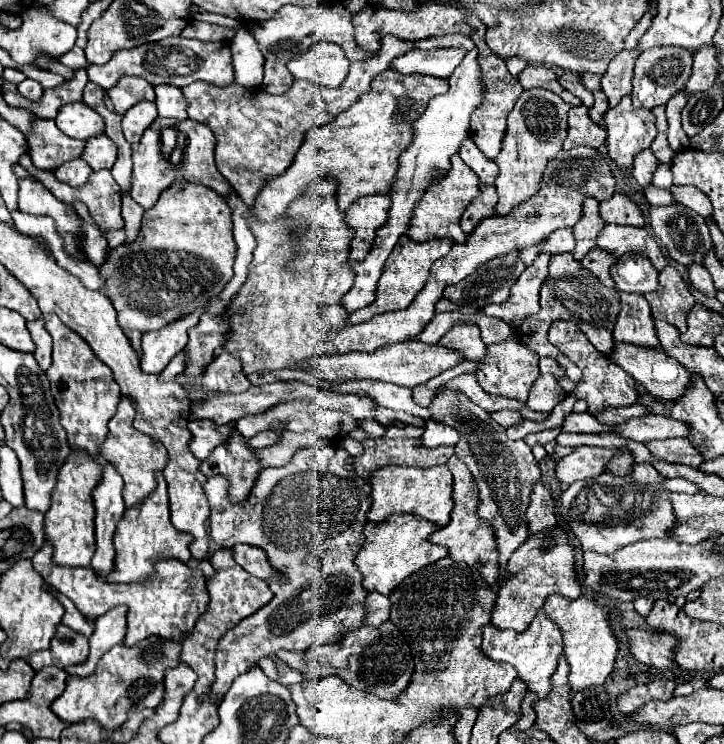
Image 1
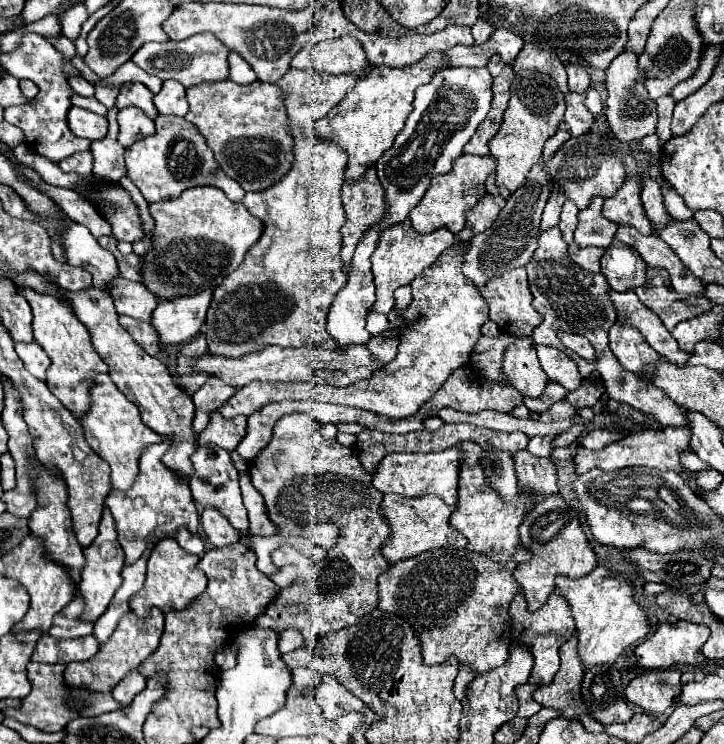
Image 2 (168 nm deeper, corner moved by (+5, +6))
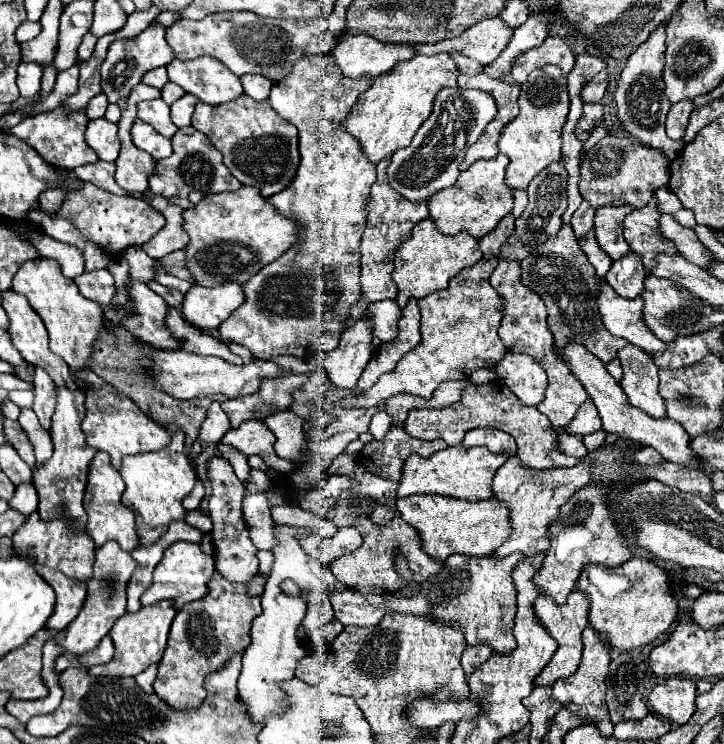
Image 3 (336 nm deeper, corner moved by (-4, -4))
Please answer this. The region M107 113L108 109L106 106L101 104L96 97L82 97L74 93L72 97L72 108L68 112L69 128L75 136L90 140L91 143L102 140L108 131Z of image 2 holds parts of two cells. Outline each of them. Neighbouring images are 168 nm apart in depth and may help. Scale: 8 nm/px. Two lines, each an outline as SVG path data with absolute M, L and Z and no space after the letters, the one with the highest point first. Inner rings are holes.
M74 93L72 97L72 105L96 112L96 114L102 116L106 116L108 113L106 106L101 104L96 97L82 97Z
M74 105L69 109L68 123L75 136L90 140L91 143L105 138L108 131L106 116Z

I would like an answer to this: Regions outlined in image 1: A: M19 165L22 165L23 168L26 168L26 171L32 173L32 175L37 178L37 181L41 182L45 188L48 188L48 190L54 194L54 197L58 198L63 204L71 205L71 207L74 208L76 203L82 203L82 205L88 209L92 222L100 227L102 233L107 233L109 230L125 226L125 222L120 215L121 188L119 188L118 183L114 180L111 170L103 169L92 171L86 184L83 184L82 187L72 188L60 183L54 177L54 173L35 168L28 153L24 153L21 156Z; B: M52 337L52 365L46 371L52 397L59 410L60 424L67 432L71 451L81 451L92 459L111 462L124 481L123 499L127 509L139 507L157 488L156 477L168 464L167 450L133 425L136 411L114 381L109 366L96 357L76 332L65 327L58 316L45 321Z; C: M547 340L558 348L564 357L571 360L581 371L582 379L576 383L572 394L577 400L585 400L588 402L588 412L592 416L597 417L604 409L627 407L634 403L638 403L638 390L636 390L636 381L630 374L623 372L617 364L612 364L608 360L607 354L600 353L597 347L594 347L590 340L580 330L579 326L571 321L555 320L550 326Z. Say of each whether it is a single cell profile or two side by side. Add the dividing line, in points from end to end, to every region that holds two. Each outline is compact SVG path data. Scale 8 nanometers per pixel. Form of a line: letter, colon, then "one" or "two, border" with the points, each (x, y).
A: one
B: two, border (121, 396), (116, 410), (107, 422), (108, 431), (99, 449), (100, 457)
C: one

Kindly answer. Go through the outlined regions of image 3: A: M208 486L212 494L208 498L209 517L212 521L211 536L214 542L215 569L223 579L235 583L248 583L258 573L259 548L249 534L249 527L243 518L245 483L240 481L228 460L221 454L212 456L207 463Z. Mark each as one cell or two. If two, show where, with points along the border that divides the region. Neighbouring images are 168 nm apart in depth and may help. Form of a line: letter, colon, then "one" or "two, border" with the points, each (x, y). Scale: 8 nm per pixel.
A: one

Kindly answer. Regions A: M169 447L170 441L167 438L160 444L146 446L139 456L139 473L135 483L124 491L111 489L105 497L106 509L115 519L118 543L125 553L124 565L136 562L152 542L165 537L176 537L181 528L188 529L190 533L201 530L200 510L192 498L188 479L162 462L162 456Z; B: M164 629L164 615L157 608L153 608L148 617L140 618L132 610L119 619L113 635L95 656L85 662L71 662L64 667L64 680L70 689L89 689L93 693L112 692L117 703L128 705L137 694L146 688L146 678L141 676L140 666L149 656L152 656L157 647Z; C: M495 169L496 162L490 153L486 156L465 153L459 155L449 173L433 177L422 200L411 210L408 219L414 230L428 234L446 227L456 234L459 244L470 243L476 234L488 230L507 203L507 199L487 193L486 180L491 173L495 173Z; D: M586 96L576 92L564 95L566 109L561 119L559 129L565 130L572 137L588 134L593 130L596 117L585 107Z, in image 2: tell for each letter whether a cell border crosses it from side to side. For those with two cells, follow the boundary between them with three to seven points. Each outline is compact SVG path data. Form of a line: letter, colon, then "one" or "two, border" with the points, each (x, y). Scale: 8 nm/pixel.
A: one
B: two, border (138, 670), (130, 670), (112, 688), (112, 691)
C: two, border (486, 192), (465, 215), (465, 224), (457, 234)
D: one

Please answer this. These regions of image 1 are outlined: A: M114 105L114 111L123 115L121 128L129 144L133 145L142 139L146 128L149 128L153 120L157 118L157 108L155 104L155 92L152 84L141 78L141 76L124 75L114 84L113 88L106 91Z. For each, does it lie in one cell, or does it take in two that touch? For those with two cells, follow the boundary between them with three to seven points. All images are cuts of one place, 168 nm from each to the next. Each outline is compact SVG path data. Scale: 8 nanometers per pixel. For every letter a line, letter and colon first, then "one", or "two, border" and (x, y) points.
A: two, border (154, 101), (143, 100), (135, 103), (123, 115)

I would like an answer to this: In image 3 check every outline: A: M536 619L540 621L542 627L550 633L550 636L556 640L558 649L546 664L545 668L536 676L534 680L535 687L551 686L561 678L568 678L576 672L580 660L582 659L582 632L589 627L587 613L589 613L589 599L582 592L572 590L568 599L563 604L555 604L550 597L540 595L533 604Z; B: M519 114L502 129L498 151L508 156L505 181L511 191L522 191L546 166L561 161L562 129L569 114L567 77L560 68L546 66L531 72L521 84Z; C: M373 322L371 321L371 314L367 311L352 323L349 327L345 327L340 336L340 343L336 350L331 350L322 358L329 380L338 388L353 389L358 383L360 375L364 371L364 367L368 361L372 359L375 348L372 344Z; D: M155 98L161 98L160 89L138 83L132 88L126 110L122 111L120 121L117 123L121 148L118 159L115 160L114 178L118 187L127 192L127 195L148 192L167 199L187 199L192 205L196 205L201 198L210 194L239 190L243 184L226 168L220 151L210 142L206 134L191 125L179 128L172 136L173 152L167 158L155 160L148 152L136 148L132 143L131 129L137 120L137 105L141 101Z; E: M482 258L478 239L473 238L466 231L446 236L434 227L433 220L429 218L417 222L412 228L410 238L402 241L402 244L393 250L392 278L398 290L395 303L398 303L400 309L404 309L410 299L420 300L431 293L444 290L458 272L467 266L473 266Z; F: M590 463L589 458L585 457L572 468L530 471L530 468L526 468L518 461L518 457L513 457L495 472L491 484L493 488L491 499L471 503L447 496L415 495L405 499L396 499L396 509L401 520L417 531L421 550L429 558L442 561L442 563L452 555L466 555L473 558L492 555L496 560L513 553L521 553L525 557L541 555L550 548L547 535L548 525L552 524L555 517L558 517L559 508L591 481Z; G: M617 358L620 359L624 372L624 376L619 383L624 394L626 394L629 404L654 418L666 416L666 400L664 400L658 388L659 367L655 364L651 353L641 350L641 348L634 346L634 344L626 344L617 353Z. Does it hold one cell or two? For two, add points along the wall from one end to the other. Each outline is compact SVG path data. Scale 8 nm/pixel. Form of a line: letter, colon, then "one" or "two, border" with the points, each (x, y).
A: one
B: one
C: one
D: two, border (155, 160), (153, 170), (148, 175), (147, 191)
E: one
F: two, border (491, 499), (493, 498), (505, 505), (510, 524), (510, 533), (491, 554)
G: one

